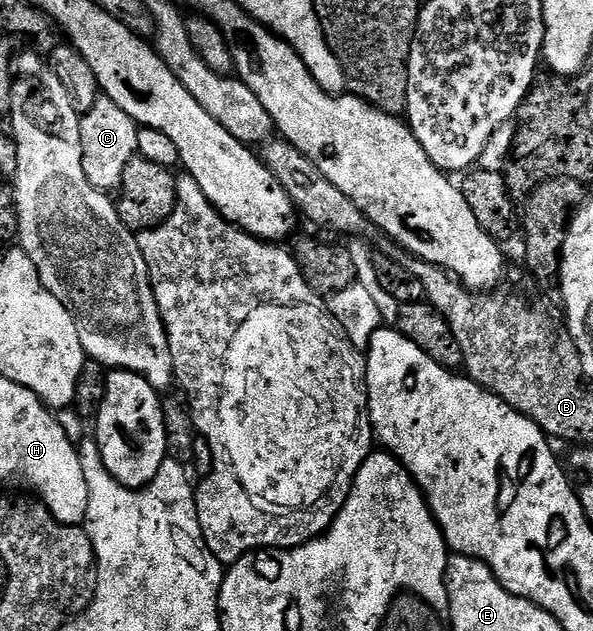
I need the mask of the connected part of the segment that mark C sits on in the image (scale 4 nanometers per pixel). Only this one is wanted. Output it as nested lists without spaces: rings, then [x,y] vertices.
[[[98,98],[98,103],[81,115],[81,148],[83,149],[83,173],[87,173],[87,181],[95,185],[95,189],[113,193],[120,188],[123,169],[127,169],[127,161],[137,155],[137,128],[139,124],[119,105],[110,99]]]

